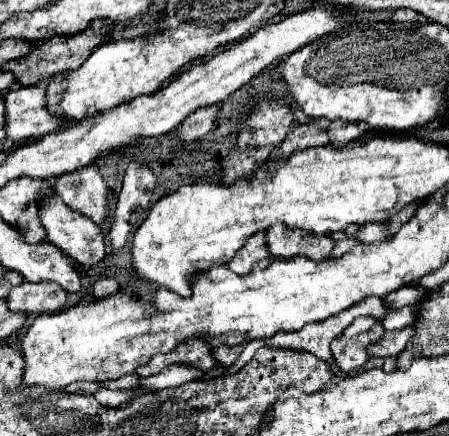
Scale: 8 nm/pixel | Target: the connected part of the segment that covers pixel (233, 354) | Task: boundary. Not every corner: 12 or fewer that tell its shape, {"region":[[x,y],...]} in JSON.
{"region":[[220,346],[214,350],[216,366],[228,368],[244,346]]}

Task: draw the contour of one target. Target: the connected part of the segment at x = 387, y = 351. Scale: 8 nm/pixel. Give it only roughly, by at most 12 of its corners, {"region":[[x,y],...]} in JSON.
{"region":[[406,326],[368,346],[370,356],[396,356],[414,336]]}

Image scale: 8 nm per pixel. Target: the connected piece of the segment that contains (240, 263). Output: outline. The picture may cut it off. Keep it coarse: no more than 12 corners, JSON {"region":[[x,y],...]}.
{"region":[[256,232],[228,262],[240,276],[268,258],[266,234]]}

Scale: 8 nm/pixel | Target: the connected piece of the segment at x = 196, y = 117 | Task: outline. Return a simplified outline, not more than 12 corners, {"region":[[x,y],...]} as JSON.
{"region":[[220,104],[194,110],[178,128],[182,142],[206,136]]}

